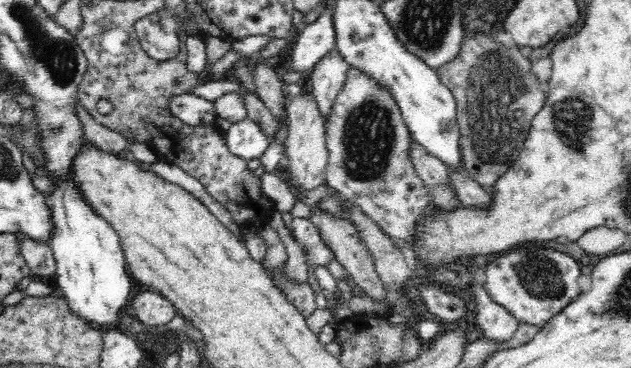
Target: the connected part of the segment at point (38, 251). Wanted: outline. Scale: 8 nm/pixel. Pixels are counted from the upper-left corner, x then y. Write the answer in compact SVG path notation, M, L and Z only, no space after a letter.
M27 237L21 242L19 247L31 274L42 277L55 274L57 265L53 256L53 249L49 243L45 244Z

